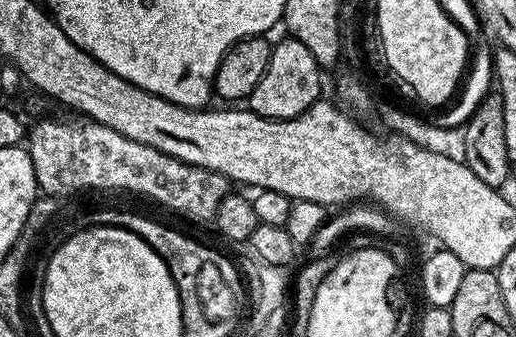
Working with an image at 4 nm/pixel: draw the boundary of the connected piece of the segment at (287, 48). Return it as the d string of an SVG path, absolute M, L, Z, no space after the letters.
M285 37L281 44L273 47L267 73L263 73L259 85L255 85L249 95L248 106L264 119L294 119L295 116L302 115L312 103L318 102L321 75L322 68L317 66L315 57L311 57L307 45L295 38Z

